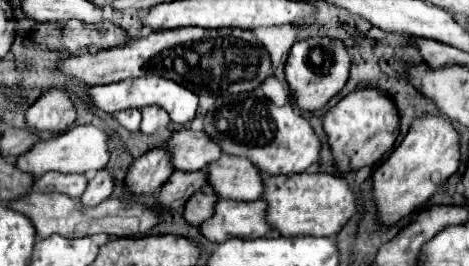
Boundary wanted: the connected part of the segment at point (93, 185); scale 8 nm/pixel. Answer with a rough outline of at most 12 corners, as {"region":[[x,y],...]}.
{"region":[[107,170],[95,172],[81,200],[97,206],[109,198],[113,180]]}

